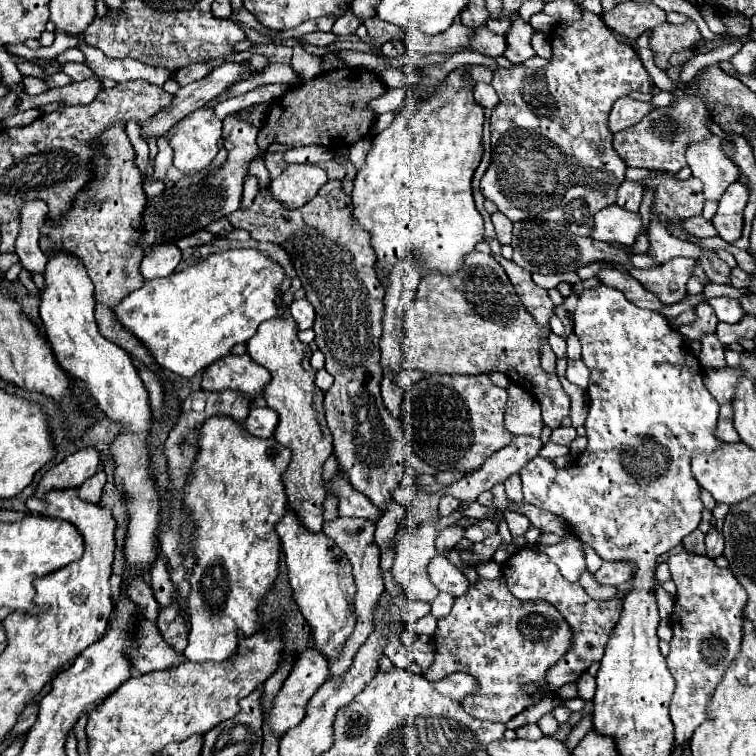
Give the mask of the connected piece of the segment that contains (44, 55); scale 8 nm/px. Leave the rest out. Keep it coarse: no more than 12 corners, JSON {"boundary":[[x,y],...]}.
{"boundary":[[57,32],[50,47],[37,50],[24,44],[7,45],[6,50],[27,60],[53,59],[79,44],[77,36]]}

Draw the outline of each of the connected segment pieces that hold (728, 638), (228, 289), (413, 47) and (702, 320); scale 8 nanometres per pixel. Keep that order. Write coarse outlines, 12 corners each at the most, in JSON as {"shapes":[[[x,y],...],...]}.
{"shapes":[[[679,550],[667,666],[683,744],[739,652],[747,592]],[[225,250],[147,280],[115,320],[193,378],[277,316],[285,274]],[[455,22],[435,36],[411,30],[405,48],[419,54],[473,50],[497,58],[505,36]],[[701,300],[695,308],[697,320],[679,326],[687,338],[701,340],[713,334],[717,316],[709,300]]]}

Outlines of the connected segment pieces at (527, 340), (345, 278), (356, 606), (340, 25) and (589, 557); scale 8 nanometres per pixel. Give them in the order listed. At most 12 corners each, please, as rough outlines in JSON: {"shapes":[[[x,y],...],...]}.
{"shapes":[[[491,254],[429,272],[407,308],[401,368],[503,372],[551,430],[569,394]],[[329,180],[299,210],[259,190],[227,216],[291,256],[335,376],[325,416],[351,486],[405,476],[381,398],[385,286]],[[335,518],[323,532],[347,554],[357,592],[355,630],[329,658],[329,678],[341,678],[373,632],[383,594],[375,526]],[[353,12],[333,24],[335,36],[351,36],[361,22]],[[583,546],[587,570],[593,574],[603,564],[591,546]]]}

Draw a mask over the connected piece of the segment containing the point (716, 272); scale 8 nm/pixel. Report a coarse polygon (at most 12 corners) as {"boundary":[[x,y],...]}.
{"boundary":[[709,248],[699,258],[707,278],[727,284],[731,268]]}

